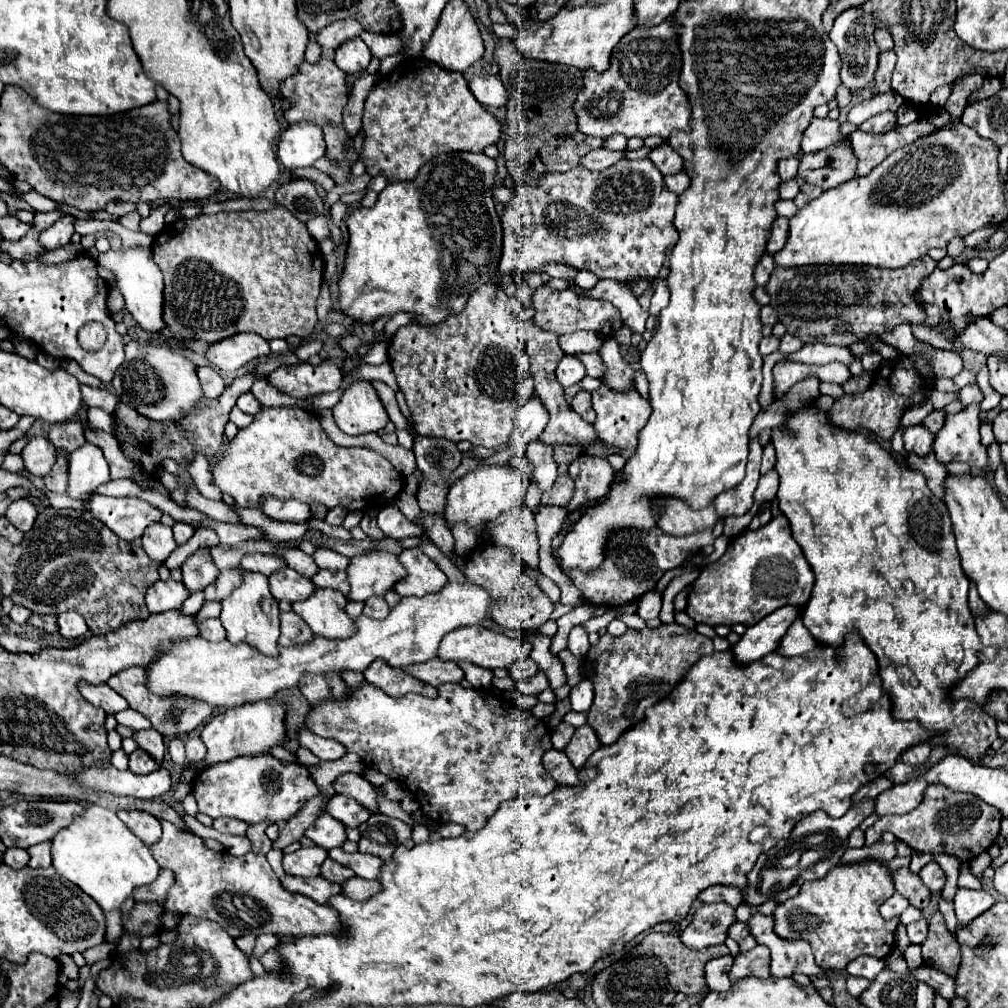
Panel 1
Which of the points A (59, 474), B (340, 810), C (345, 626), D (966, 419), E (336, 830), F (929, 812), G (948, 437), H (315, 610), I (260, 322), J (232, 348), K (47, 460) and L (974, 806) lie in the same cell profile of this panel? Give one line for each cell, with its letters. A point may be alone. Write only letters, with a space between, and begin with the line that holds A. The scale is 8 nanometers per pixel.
A
B
C H
D G
E
F L
I
J
K

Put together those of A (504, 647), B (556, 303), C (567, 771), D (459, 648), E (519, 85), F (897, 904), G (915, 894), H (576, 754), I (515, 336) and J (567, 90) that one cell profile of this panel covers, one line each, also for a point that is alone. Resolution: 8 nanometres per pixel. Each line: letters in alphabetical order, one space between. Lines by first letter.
A D
B
C
E J
F
G
H
I

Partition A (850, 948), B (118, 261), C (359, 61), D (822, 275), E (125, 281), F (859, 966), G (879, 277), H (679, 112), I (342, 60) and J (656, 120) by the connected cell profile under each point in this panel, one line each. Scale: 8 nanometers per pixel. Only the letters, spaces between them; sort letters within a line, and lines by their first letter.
A
B E
C I
D G
F
H J

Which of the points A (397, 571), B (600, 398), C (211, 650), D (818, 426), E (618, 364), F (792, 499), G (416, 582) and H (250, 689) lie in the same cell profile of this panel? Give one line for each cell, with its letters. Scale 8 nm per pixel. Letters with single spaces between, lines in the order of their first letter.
A
B
C H
D F
E
G

